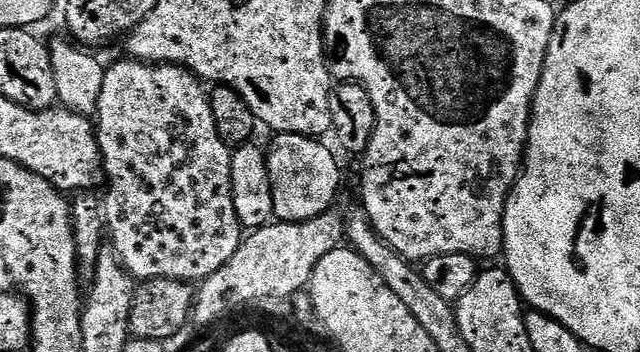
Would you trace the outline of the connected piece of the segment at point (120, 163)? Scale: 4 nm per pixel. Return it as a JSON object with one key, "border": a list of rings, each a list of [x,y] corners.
{"border":[[[115,62],[105,69],[105,84],[101,84],[101,100],[97,115],[97,137],[99,140],[99,155],[103,157],[103,173],[106,178],[107,199],[101,202],[102,215],[105,219],[105,230],[109,235],[109,246],[114,251],[120,265],[133,279],[139,282],[149,280],[177,280],[188,284],[198,284],[203,279],[213,276],[217,268],[221,268],[237,252],[240,242],[245,237],[245,231],[239,225],[237,212],[233,208],[233,184],[231,183],[232,147],[226,146],[217,136],[217,124],[213,124],[213,108],[209,101],[208,91],[204,83],[182,66],[166,64],[148,64],[146,62]]]}

